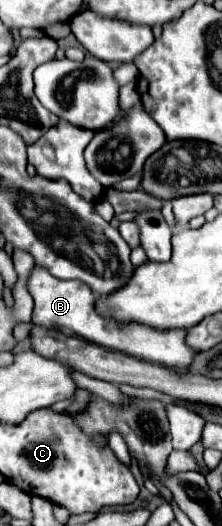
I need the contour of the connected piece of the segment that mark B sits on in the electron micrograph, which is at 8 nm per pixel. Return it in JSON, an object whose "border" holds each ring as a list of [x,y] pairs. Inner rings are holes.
{"border":[[[34,267],[30,271],[28,283],[26,283],[28,293],[34,299],[34,313],[32,313],[32,323],[38,327],[46,329],[70,329],[70,333],[96,343],[106,349],[122,351],[126,355],[164,365],[176,371],[188,371],[194,357],[198,355],[196,349],[186,345],[186,333],[188,329],[154,329],[142,323],[120,323],[110,317],[102,317],[96,311],[96,301],[98,295],[82,281],[58,281],[54,275],[50,275],[48,269],[44,267]]]}

